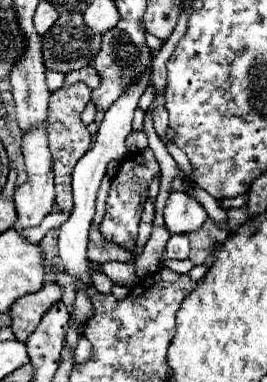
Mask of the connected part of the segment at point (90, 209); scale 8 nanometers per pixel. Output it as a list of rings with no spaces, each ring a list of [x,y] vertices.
[[[148,68],[142,74],[142,80],[138,80],[136,86],[126,90],[126,96],[120,96],[120,100],[116,100],[108,110],[106,116],[100,124],[100,130],[96,134],[96,142],[94,146],[78,160],[74,174],[72,174],[72,188],[74,188],[74,208],[70,218],[60,226],[58,232],[58,250],[60,250],[60,260],[64,264],[64,272],[76,278],[76,298],[74,298],[74,312],[70,314],[70,322],[74,326],[74,330],[78,332],[78,336],[84,336],[84,328],[88,324],[88,320],[94,314],[94,306],[92,306],[92,298],[88,296],[88,288],[92,288],[92,262],[88,258],[88,230],[90,230],[90,222],[94,218],[94,206],[96,206],[96,194],[98,194],[98,186],[102,182],[102,178],[106,176],[106,166],[110,160],[122,160],[124,154],[128,152],[124,146],[126,136],[132,130],[132,118],[134,118],[134,110],[138,106],[138,100],[150,80],[152,70]]]

